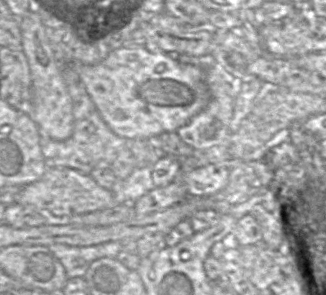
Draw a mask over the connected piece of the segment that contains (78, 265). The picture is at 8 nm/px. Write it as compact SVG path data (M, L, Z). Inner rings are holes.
M109 241L92 246L53 244L49 249L64 266L68 279L71 279L84 277L90 264L97 259L117 258L123 247L119 241Z

